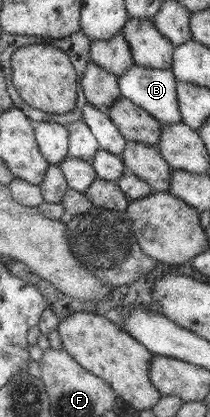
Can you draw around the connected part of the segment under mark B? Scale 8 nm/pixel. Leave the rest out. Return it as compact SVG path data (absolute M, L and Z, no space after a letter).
M133 65L118 77L120 95L143 108L163 124L181 123L177 78L172 69Z

